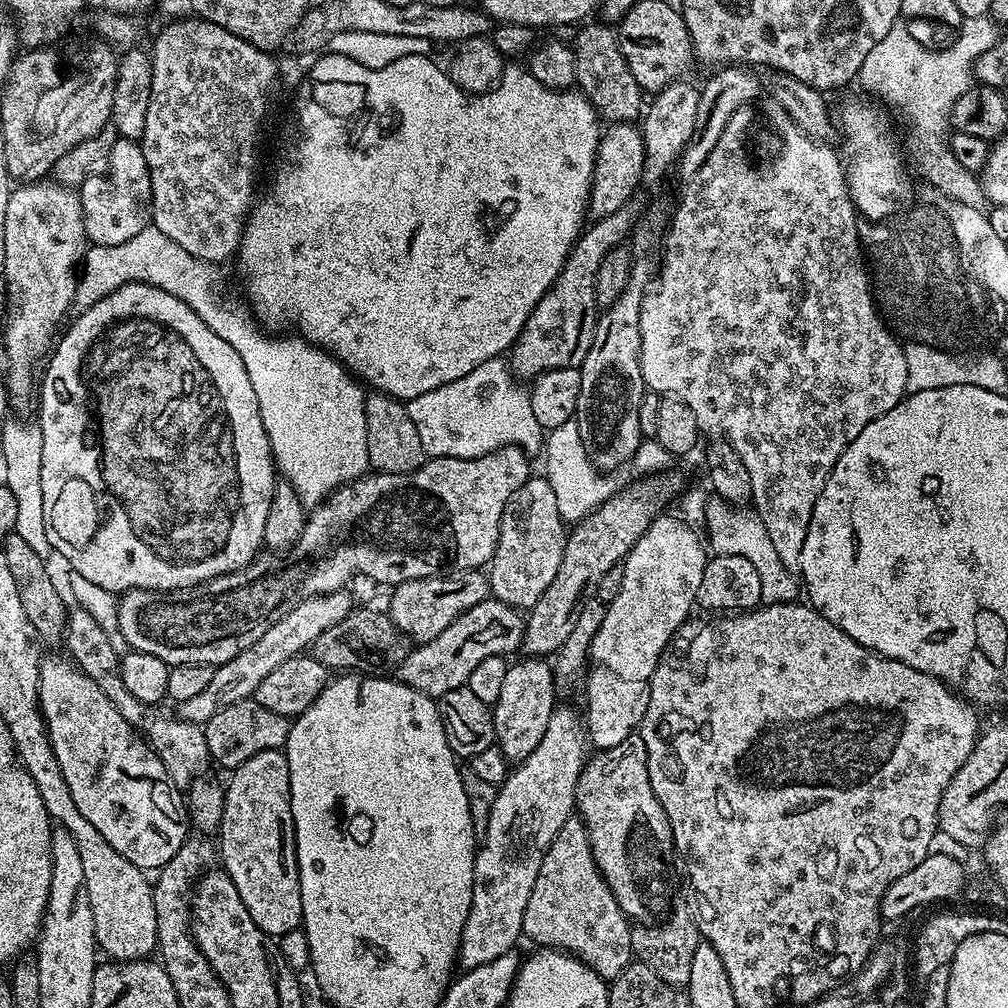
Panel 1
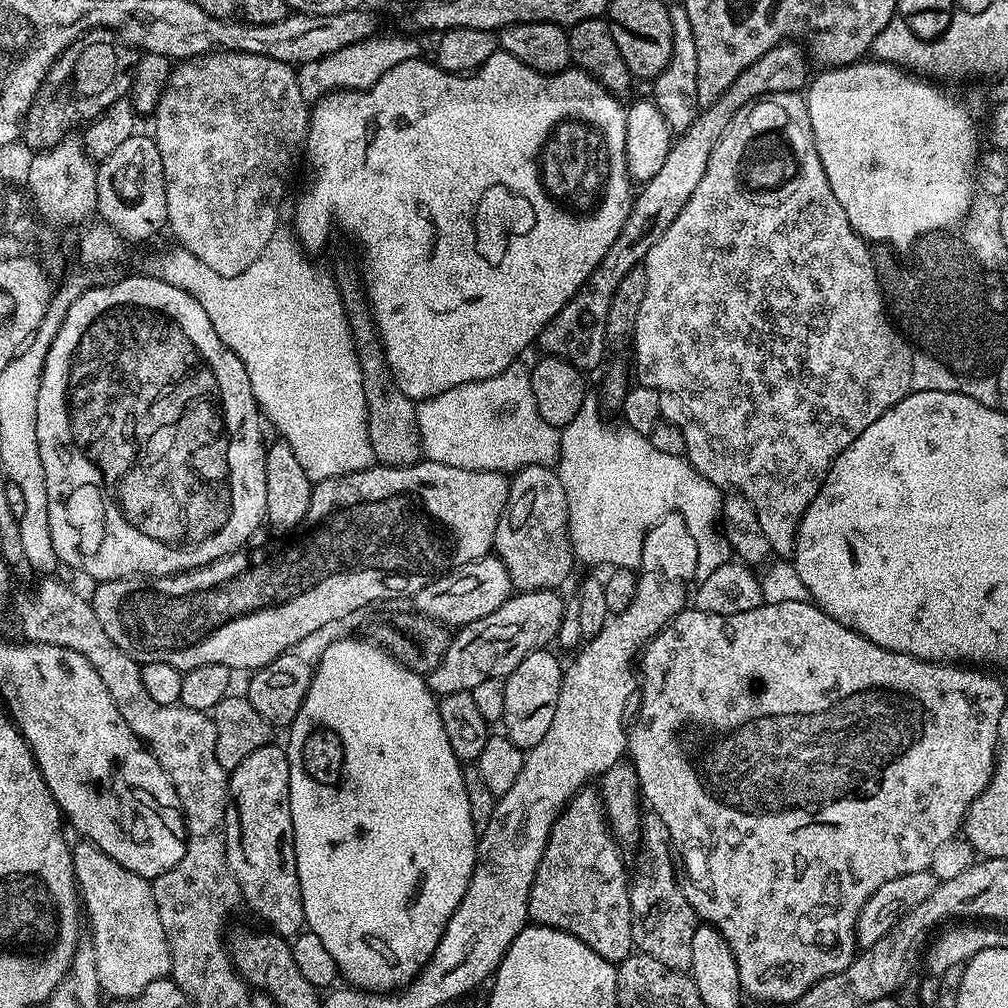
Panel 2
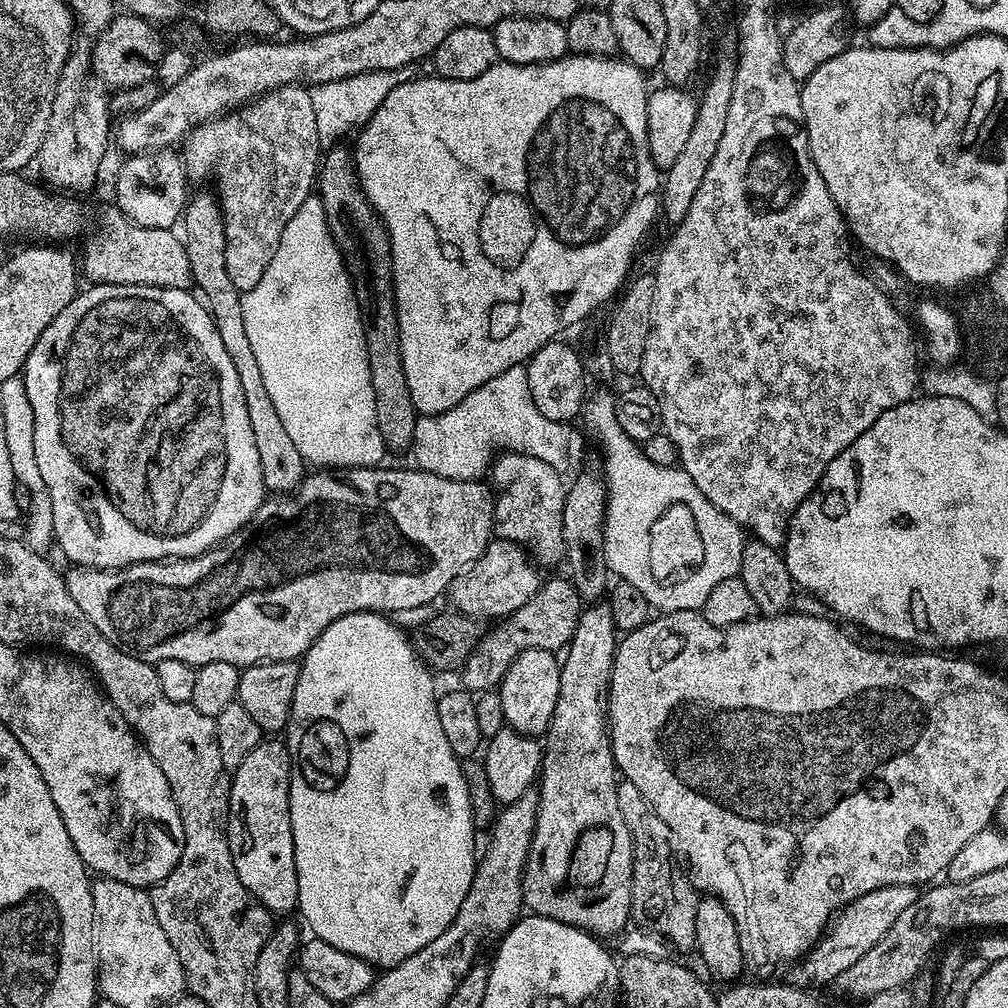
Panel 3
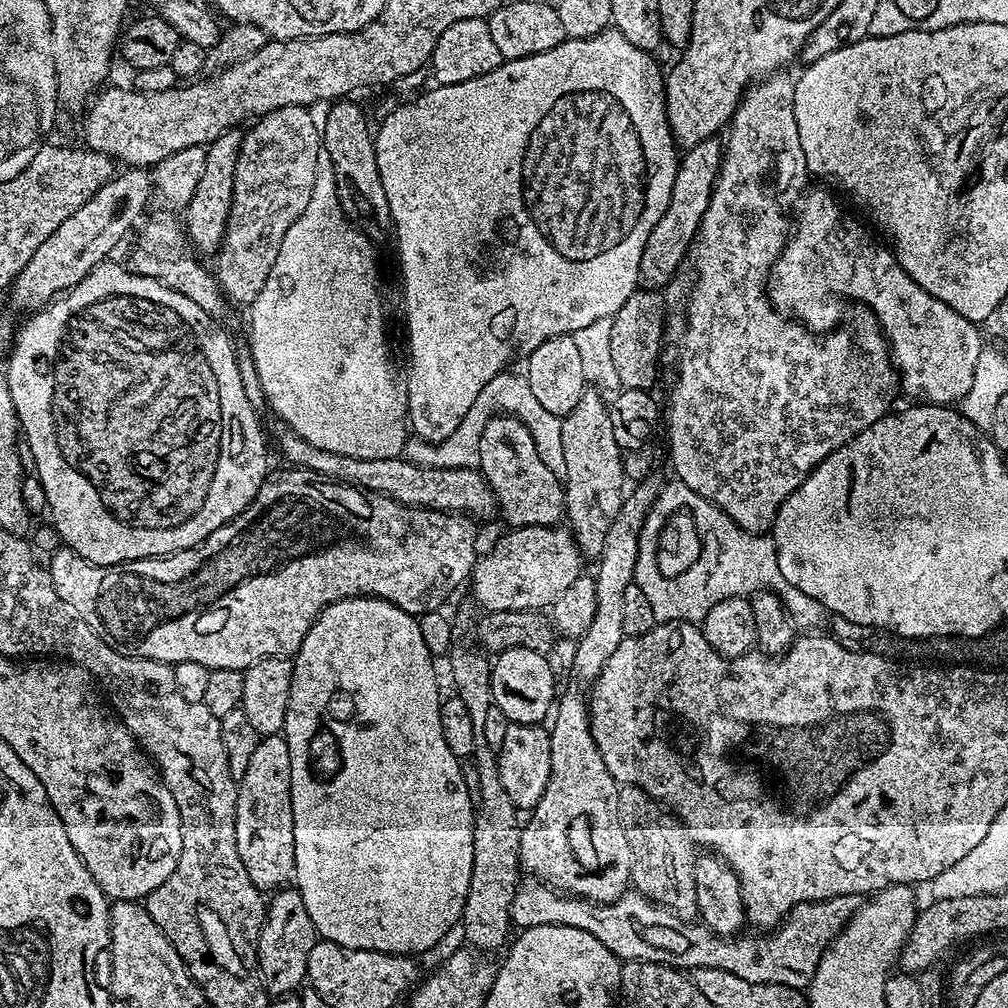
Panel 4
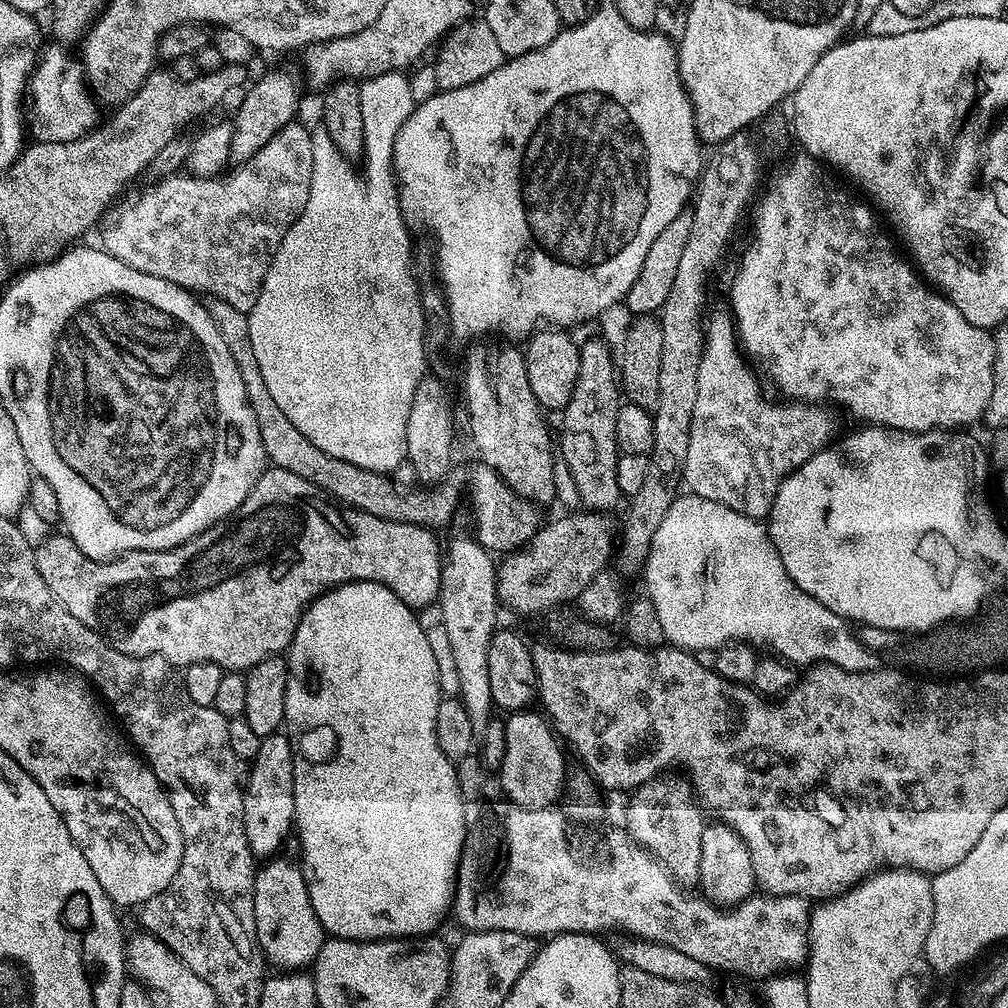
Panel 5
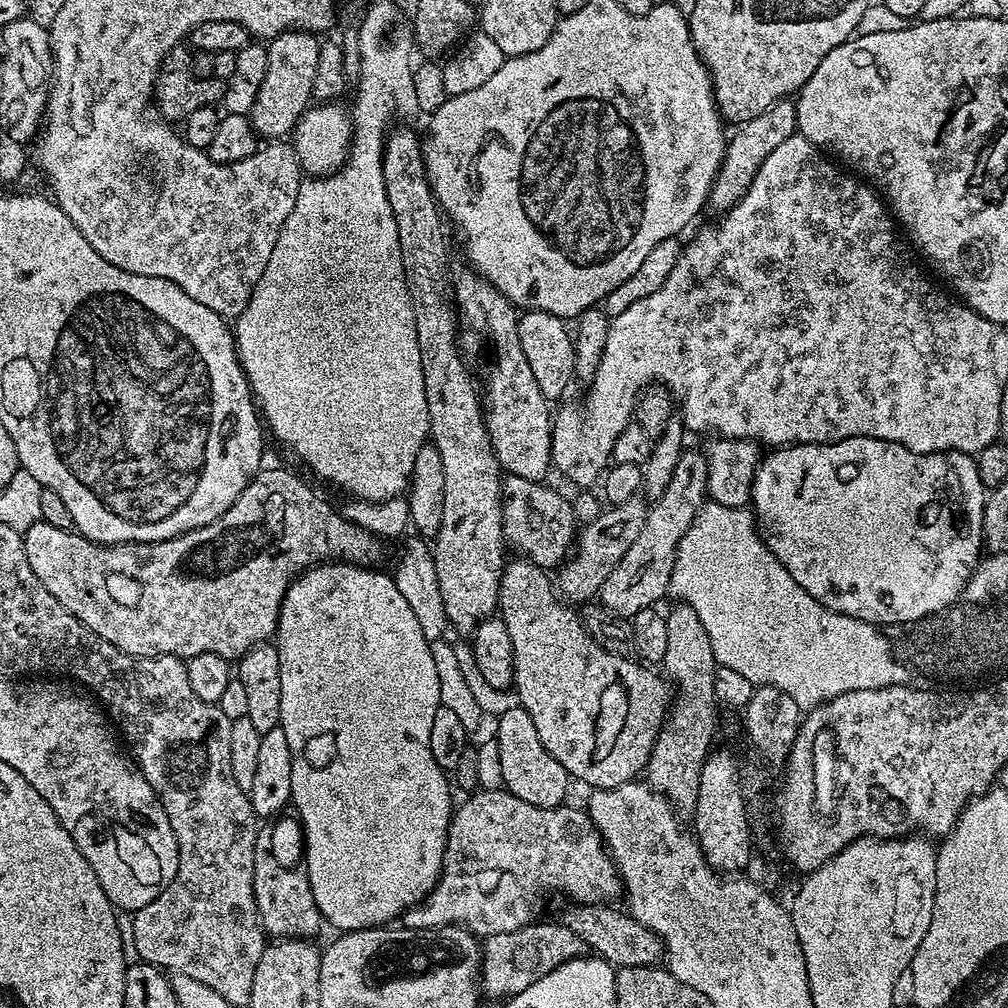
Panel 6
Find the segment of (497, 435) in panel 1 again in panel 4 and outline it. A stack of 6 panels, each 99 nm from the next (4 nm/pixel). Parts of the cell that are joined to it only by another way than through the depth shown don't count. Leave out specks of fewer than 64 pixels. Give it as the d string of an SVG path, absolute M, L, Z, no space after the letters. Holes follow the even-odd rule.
M510 370L501 372L482 388L482 393L478 394L478 398L474 400L469 413L462 418L462 422L459 423L453 434L444 439L442 443L431 444L427 440L419 438L409 439L405 443L405 459L422 468L477 469L480 465L478 447L486 422L496 415L507 415L517 417L527 426L538 449L538 456L542 458L552 474L563 477L566 470L566 458L563 457L562 418L550 414L550 410L543 409L538 398L532 393L525 375L511 372Z

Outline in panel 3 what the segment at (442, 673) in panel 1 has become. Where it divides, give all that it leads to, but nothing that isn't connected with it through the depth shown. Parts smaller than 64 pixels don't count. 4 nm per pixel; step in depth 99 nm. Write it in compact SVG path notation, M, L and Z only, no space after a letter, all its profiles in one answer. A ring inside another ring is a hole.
M571 579L548 580L541 583L540 589L524 606L503 617L488 633L486 631L472 647L465 658L458 677L465 689L473 694L479 694L495 689L504 679L506 670L522 654L522 650L537 648L547 652L563 649L574 634L574 626L578 626L578 618L582 611L582 601L572 585Z

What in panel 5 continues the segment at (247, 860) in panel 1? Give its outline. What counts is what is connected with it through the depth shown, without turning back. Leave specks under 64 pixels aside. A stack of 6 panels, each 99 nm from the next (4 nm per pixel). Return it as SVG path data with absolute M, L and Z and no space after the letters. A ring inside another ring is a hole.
M283 731L261 739L258 754L252 761L248 772L248 784L243 785L244 825L246 842L253 857L272 858L277 855L280 843L294 828L296 811L294 810L294 752L292 742Z

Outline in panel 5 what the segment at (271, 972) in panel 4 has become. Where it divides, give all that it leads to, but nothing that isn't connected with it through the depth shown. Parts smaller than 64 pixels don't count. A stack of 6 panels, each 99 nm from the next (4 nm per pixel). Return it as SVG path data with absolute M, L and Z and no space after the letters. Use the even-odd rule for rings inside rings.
M269 859L257 867L256 881L254 882L255 934L258 938L260 950L265 956L265 961L271 967L274 965L277 967L275 969L281 971L297 971L315 963L317 955L328 939L328 935L318 919L318 914L314 913L303 867L296 865L295 868L290 861L280 859Z

